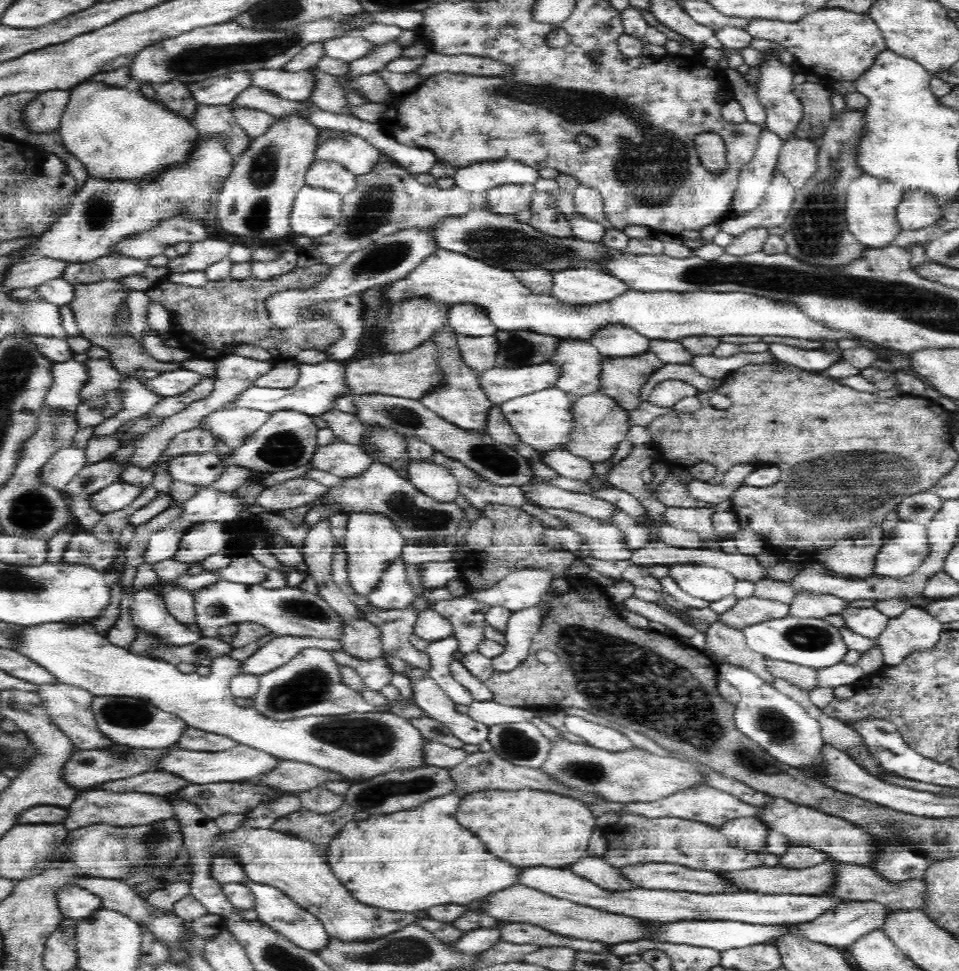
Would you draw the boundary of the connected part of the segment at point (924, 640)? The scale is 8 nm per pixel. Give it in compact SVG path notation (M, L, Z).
M922 603L907 606L900 616L889 620L878 639L885 665L896 665L910 653L934 648L943 629L943 623L930 616Z

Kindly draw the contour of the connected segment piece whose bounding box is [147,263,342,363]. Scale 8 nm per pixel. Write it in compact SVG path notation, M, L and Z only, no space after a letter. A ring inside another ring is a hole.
M325 263L308 267L296 266L291 272L274 280L237 280L228 276L222 280L208 279L202 288L176 284L170 282L169 278L164 278L147 292L147 297L150 299L149 303L156 302L168 312L171 328L180 348L192 350L198 359L220 356L226 358L238 346L258 346L268 351L277 362L286 363L296 358L302 350L325 352L342 336L342 331L336 325L317 317L290 328L277 327L268 315L266 301L282 292L312 290L328 279L333 270L331 265Z

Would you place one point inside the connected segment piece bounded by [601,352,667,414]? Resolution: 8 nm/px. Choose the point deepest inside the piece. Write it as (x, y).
(623, 379)

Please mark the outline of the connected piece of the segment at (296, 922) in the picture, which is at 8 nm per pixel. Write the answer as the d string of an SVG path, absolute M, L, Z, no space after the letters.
M248 882L248 885L255 896L254 907L258 919L287 936L296 946L304 950L319 953L331 946L332 938L318 916L308 912L308 909L302 908L293 898L273 886L252 882Z

